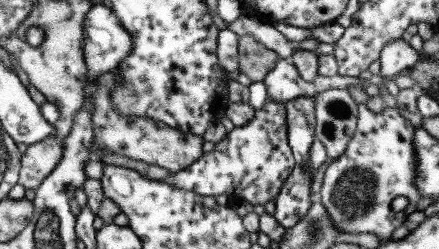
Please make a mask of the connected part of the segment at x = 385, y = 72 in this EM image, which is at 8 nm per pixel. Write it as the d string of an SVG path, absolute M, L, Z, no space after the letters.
M408 37L398 38L388 42L382 49L380 60L379 80L394 79L400 73L405 73L422 58L420 52L407 42Z

